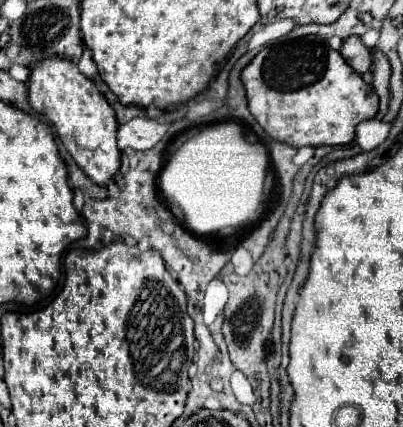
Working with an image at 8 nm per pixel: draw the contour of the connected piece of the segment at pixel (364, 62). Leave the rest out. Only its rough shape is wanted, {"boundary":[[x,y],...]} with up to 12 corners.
{"boundary":[[348,37],[340,55],[356,73],[372,65],[370,51],[360,37]]}

